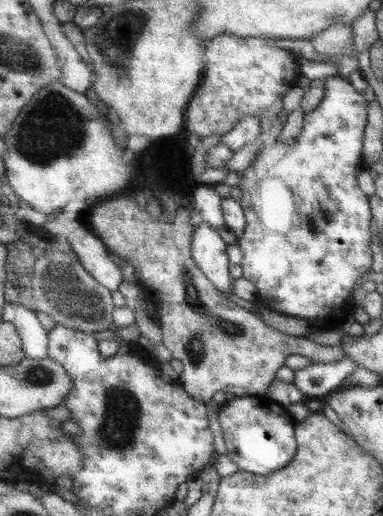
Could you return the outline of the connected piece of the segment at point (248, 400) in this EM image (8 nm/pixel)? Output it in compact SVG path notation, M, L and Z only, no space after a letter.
M266 394L258 395L245 395L245 396L236 396L232 401L226 401L224 405L221 406L219 410L219 421L223 430L223 436L225 440L225 445L227 448L227 454L230 455L230 458L236 462L240 471L246 471L249 473L254 473L257 475L268 476L277 470L283 469L297 453L297 442L295 439L295 426L297 422L292 418L292 416L286 411L286 408L282 405L272 401Z

